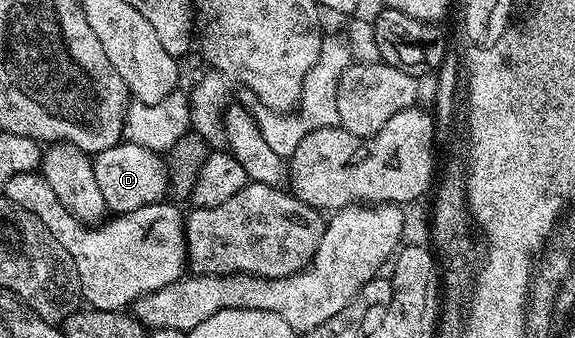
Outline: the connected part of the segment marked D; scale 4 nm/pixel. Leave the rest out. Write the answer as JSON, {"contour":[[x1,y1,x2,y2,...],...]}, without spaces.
{"contour":[[123,142,93,157,97,185,111,213,131,212,140,207,157,205,158,199,167,195,170,179,166,173,165,159,152,149]]}

